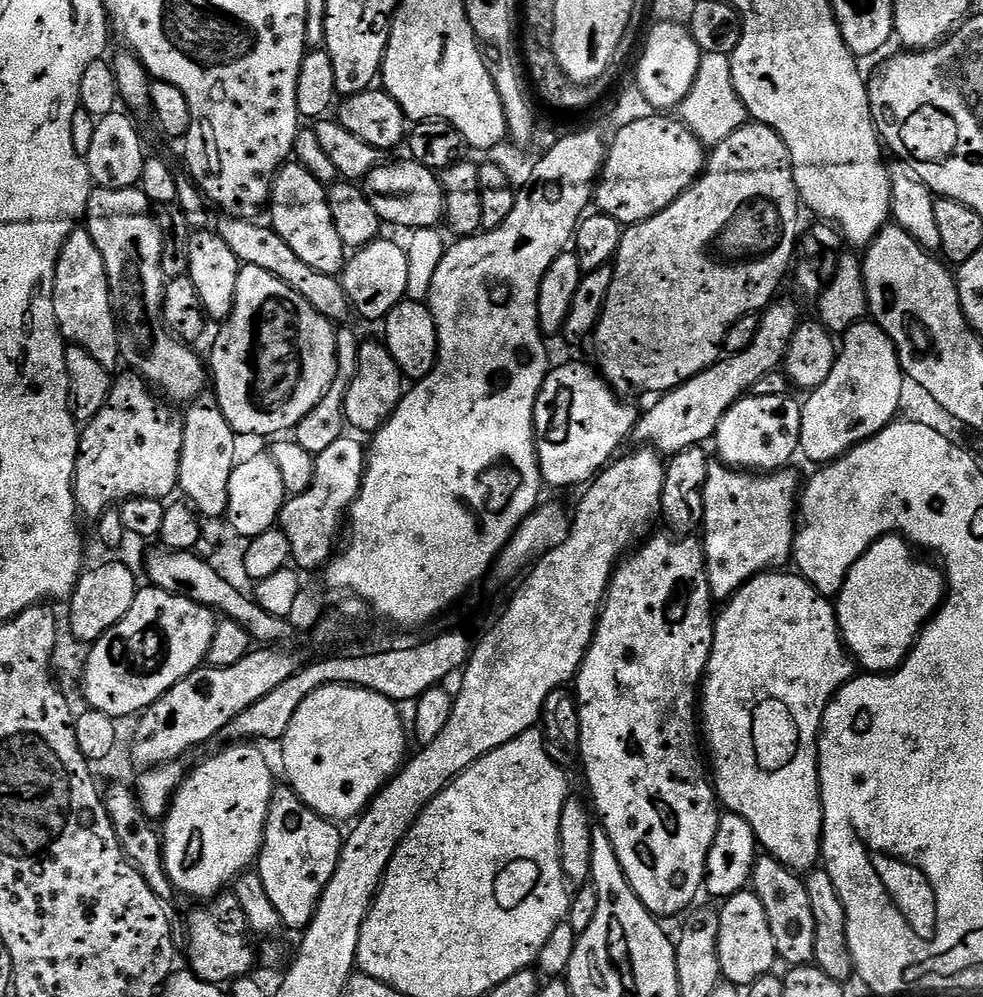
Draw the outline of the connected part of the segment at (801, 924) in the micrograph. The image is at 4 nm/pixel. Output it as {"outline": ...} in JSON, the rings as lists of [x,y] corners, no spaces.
{"outline":[[[764,854],[752,868],[750,888],[766,910],[777,957],[788,966],[811,965],[814,961],[814,909],[810,907],[810,894],[806,894],[804,880],[773,856]]]}

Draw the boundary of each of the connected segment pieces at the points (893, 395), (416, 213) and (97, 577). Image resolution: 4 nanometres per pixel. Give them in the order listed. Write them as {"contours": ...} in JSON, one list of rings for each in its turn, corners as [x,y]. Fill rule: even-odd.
{"contours":[[[[864,318],[859,323],[854,323],[849,326],[842,333],[842,339],[838,344],[838,355],[834,362],[834,370],[830,370],[830,378],[826,378],[826,382],[822,382],[822,386],[811,389],[807,393],[808,401],[803,401],[800,410],[800,447],[799,451],[804,452],[804,456],[808,460],[813,460],[816,466],[823,466],[825,464],[831,464],[833,460],[839,460],[841,456],[845,456],[850,449],[857,448],[862,442],[866,442],[872,436],[877,436],[883,428],[888,427],[889,424],[893,423],[897,419],[896,411],[900,408],[900,395],[904,392],[904,384],[906,385],[906,377],[903,370],[900,368],[900,359],[896,353],[896,347],[894,342],[890,339],[887,334],[880,327],[876,325],[871,319]]],[[[403,159],[397,164],[382,162],[374,170],[370,170],[370,174],[362,181],[366,198],[385,225],[393,224],[396,228],[408,228],[407,230],[436,228],[446,216],[441,177],[416,160]]],[[[100,564],[97,568],[89,567],[81,572],[80,580],[76,584],[76,588],[71,594],[68,604],[68,628],[72,631],[72,636],[76,640],[81,640],[84,646],[91,646],[96,643],[98,638],[102,638],[102,634],[106,634],[106,630],[110,630],[115,624],[126,614],[126,610],[130,610],[130,606],[134,602],[138,591],[138,583],[136,584],[136,576],[124,564]]]]}

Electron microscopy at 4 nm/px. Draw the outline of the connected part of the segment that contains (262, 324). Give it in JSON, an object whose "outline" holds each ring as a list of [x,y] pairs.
{"outline":[[[245,264],[238,274],[234,308],[230,310],[228,319],[223,321],[219,328],[220,333],[217,334],[216,341],[212,344],[210,380],[211,383],[212,380],[216,383],[216,389],[214,389],[216,404],[222,410],[222,414],[226,414],[226,422],[230,422],[230,426],[241,437],[272,436],[271,438],[276,438],[281,434],[291,433],[296,424],[302,422],[302,418],[306,418],[306,414],[310,414],[310,410],[314,410],[314,406],[318,406],[318,402],[322,402],[322,394],[326,394],[326,390],[330,390],[330,382],[334,382],[334,374],[336,373],[336,328],[333,321],[326,319],[322,314],[318,314],[318,310],[314,310],[314,306],[310,306],[310,302],[306,302],[306,298],[302,298],[302,294],[294,294],[294,290],[290,290],[290,286],[286,286],[286,282],[274,278],[274,274],[266,274],[266,270],[262,270],[258,266]]]}

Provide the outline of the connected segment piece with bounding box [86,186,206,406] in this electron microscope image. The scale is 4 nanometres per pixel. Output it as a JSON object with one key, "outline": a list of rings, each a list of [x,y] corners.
{"outline":[[[139,186],[134,188],[101,188],[93,187],[90,198],[88,199],[88,211],[86,213],[86,227],[90,238],[94,238],[94,246],[98,246],[98,254],[102,254],[102,262],[106,262],[106,274],[108,275],[108,285],[110,286],[110,298],[112,299],[112,309],[114,310],[114,318],[116,319],[116,329],[118,330],[118,338],[120,339],[120,359],[126,365],[129,364],[131,371],[135,375],[141,376],[161,397],[167,398],[169,401],[175,402],[177,405],[184,406],[196,399],[205,391],[204,380],[206,384],[206,364],[199,360],[192,353],[193,349],[184,341],[176,339],[167,328],[164,327],[164,285],[166,283],[162,274],[162,234],[160,233],[160,225],[154,215],[154,205],[146,198],[144,191]]]}

